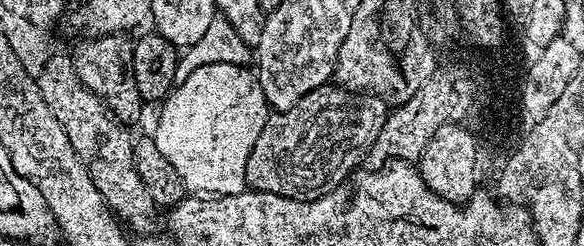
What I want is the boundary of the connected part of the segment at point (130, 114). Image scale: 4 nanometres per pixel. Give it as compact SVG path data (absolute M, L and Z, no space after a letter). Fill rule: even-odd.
M109 33L103 37L86 37L75 49L72 49L76 75L80 75L80 83L88 87L106 108L122 122L123 125L133 126L139 119L143 107L140 91L136 91L136 75L132 55L134 41L126 35Z

